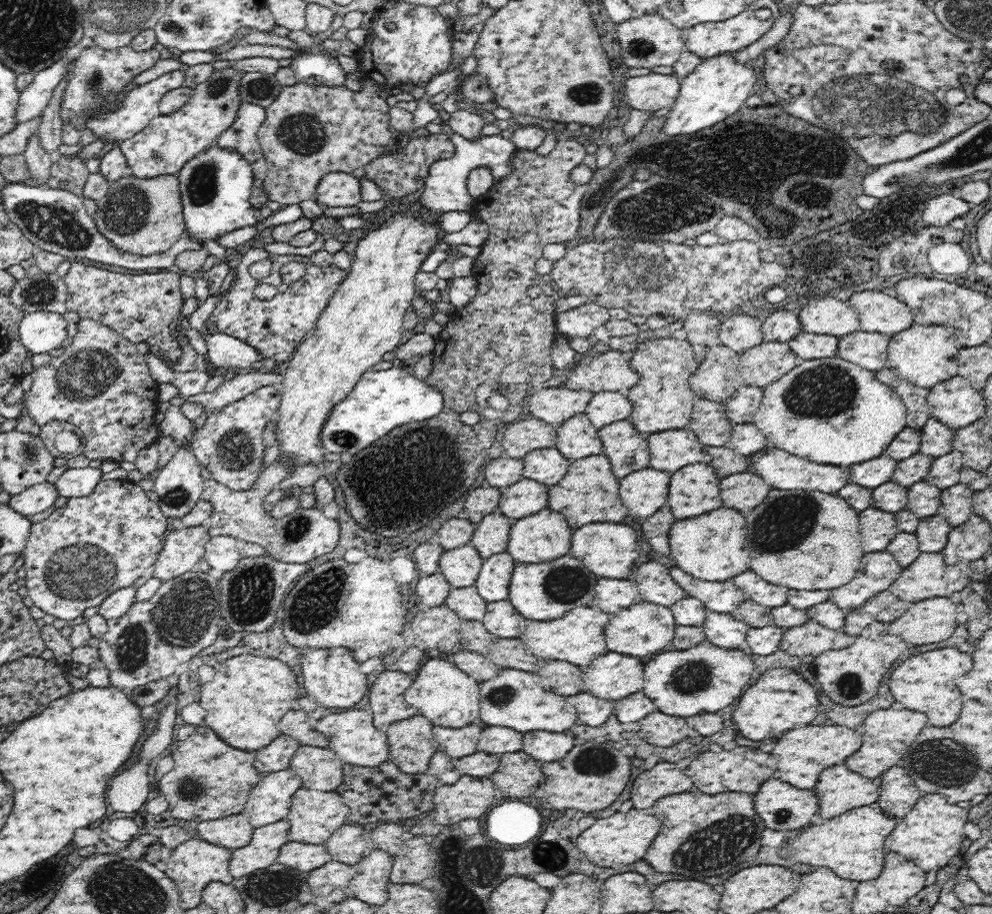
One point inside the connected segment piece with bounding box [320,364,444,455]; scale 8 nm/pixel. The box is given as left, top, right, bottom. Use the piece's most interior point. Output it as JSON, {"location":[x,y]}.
{"location":[379,402]}

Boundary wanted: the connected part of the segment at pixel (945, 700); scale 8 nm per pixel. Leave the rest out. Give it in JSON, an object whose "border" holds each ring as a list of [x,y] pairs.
{"border":[[[944,647],[904,660],[898,668],[894,668],[888,684],[894,698],[904,708],[928,714],[930,726],[950,726],[958,720],[958,714],[962,710],[962,694],[954,684],[954,680],[964,676],[970,668],[972,668],[972,658],[966,652]]]}

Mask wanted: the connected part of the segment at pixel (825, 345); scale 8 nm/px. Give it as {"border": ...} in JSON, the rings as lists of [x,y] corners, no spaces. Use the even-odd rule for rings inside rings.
{"border":[[[802,331],[787,344],[801,360],[816,360],[836,357],[839,337]]]}

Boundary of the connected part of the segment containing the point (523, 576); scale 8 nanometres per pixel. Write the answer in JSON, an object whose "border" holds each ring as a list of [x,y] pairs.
{"border":[[[561,556],[538,564],[515,563],[507,599],[526,620],[554,620],[578,606],[594,606],[597,579],[578,558],[572,556]]]}

